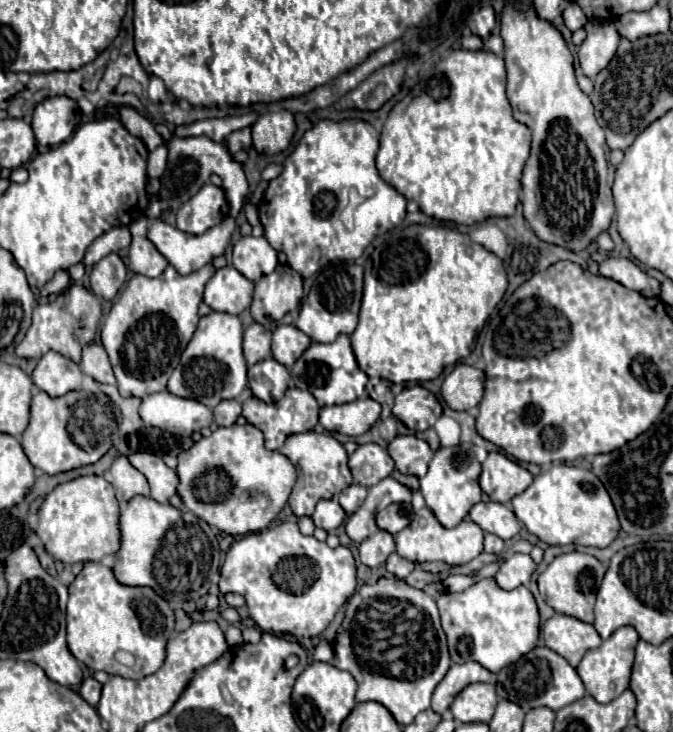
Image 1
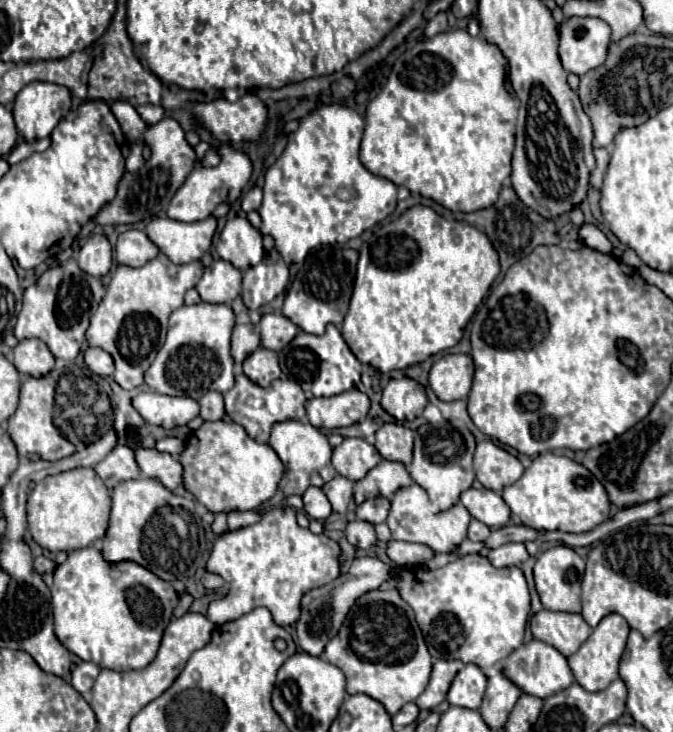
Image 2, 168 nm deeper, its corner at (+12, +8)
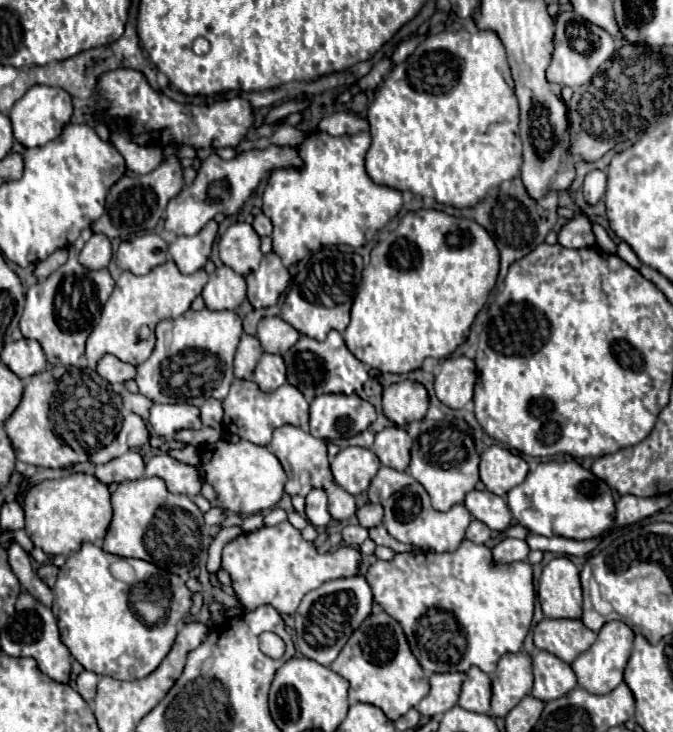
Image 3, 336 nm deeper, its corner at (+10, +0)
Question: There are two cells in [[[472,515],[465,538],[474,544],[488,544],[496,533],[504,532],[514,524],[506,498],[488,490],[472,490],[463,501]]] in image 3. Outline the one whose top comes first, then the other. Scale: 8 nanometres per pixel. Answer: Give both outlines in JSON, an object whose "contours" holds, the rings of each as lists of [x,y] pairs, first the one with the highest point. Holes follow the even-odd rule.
{"contours":[[[[472,490],[463,501],[473,519],[485,523],[493,533],[504,532],[514,524],[506,498],[488,490]]],[[[472,519],[468,529],[466,529],[465,538],[467,541],[473,541],[474,544],[482,545],[488,544],[494,535],[495,533],[485,523],[478,521],[478,519]]]]}

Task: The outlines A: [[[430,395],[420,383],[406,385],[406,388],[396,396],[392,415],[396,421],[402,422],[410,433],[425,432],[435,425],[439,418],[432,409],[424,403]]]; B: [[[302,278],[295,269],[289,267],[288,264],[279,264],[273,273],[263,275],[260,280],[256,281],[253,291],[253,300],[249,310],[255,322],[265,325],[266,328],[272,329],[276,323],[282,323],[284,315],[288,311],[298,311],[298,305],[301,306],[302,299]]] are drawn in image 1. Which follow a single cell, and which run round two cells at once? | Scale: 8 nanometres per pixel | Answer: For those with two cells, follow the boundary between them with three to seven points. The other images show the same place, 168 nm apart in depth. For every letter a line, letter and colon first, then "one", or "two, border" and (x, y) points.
A: one
B: one

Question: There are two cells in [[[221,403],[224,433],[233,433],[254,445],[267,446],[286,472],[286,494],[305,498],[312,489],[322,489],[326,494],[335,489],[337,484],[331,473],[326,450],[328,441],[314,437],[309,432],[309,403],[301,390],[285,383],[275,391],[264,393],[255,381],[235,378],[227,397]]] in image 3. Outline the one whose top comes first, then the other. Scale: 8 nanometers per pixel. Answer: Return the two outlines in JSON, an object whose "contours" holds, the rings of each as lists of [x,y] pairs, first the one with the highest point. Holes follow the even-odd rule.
{"contours":[[[[235,378],[229,393],[222,401],[224,411],[223,431],[234,434],[243,441],[254,445],[268,446],[273,431],[284,425],[295,425],[303,431],[309,432],[308,414],[309,403],[301,390],[285,383],[270,393],[264,393],[253,380],[239,380]]],[[[284,425],[273,431],[272,439],[267,447],[276,455],[286,472],[287,480],[284,487],[286,494],[305,498],[312,489],[322,489],[326,494],[335,489],[337,484],[334,482],[330,469],[330,459],[326,450],[327,442],[295,425]]]]}

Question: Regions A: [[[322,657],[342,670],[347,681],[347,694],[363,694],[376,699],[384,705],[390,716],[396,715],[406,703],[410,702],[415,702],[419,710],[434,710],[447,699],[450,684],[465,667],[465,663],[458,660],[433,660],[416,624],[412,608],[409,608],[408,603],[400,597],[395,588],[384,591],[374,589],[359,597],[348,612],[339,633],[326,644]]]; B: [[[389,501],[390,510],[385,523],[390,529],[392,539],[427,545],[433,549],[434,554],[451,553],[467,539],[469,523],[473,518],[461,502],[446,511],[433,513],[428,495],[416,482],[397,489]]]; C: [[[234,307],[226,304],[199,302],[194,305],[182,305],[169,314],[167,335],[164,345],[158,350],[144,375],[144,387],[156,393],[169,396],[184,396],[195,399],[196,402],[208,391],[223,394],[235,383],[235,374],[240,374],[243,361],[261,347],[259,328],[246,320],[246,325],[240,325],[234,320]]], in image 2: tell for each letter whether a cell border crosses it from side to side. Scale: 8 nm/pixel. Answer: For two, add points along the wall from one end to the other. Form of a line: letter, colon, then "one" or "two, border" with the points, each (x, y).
A: two, border (433, 660), (427, 685), (415, 698), (415, 701)
B: one
C: two, border (237, 322), (233, 326), (230, 336), (230, 354), (235, 373)

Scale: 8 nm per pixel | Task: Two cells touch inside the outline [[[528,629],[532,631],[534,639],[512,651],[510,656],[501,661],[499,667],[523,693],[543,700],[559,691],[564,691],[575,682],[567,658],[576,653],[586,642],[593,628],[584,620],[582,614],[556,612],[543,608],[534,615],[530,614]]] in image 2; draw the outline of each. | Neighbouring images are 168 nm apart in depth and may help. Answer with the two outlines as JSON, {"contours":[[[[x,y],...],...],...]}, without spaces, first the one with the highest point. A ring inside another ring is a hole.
{"contours":[[[[546,608],[541,609],[541,611],[538,611],[534,615],[530,614],[528,629],[532,631],[534,638],[552,645],[552,647],[558,649],[566,658],[576,653],[593,631],[593,628],[584,620],[582,614],[556,612]]],[[[536,638],[527,643],[523,643],[519,649],[515,649],[510,653],[510,656],[501,661],[500,666],[504,670],[504,674],[508,679],[511,679],[517,687],[520,687],[523,693],[546,699],[552,694],[564,691],[568,686],[575,682],[574,674],[570,669],[567,658],[544,641]]]]}

